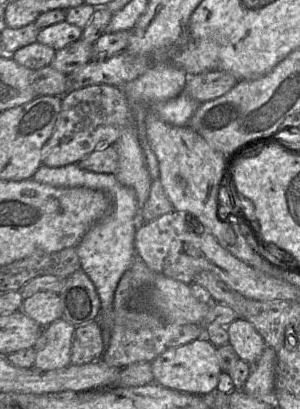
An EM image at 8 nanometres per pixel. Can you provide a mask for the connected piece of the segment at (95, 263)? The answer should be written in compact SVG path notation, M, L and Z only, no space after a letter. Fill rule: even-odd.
M42 164L34 173L32 179L53 187L84 187L100 190L106 193L111 200L108 213L88 230L76 246L80 259L80 268L90 278L100 297L101 312L98 319L100 319L103 328L103 339L106 348L112 330L115 291L123 274L137 258L134 238L135 232L141 223L138 220L139 206L135 193L132 189L119 183L114 174L87 171L78 164L68 164L60 167L48 167Z

